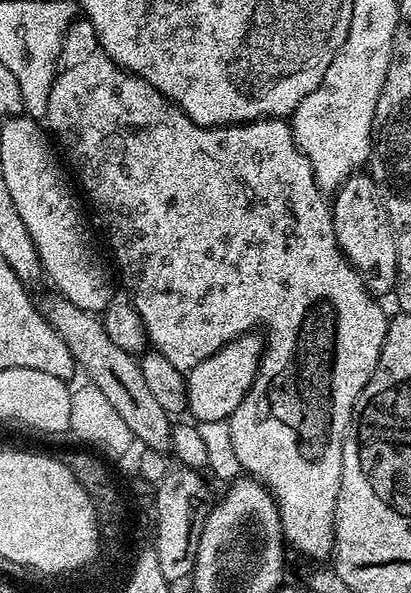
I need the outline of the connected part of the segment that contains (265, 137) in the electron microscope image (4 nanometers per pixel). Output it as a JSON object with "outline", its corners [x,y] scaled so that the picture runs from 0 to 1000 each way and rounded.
{"outline":[[[202,30],[187,32],[165,49],[165,59],[156,64],[156,83],[146,88],[144,113],[119,153],[112,216],[131,231],[144,255],[165,261],[163,275],[170,283],[175,275],[173,288],[180,297],[185,288],[185,297],[204,315],[202,329],[209,337],[214,329],[236,368],[253,376],[253,391],[263,396],[263,411],[273,417],[273,432],[282,437],[285,455],[292,457],[292,472],[311,491],[309,504],[331,518],[355,550],[363,582],[389,594],[394,604],[409,605],[436,627],[455,629],[460,621],[511,604],[511,597],[574,572],[579,563],[616,556],[640,556],[647,562],[642,597],[633,604],[633,621],[618,644],[599,671],[589,671],[579,691],[569,691],[555,708],[560,740],[586,791],[606,804],[645,818],[672,841],[672,852],[681,855],[693,912],[708,922],[713,917],[735,936],[769,944],[759,948],[796,946],[788,943],[810,936],[818,921],[818,855],[832,813],[837,740],[847,737],[847,722],[856,717],[856,693],[866,675],[920,617],[949,533],[934,528],[932,516],[915,508],[922,504],[898,492],[886,470],[866,460],[866,454],[822,415],[800,332],[769,312],[745,260],[735,260],[735,253],[715,239],[708,207],[691,199],[655,199],[613,202],[606,209],[547,209],[543,216],[482,212],[462,199],[453,199],[453,192],[431,175],[416,175],[384,152],[375,152],[365,138],[280,108],[236,71],[219,37]]]}

